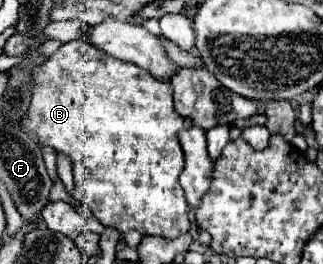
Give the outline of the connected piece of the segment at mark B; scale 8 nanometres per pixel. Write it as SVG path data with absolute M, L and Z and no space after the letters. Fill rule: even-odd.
M83 39L69 41L69 43L61 45L51 55L51 59L47 59L45 63L33 67L31 81L33 81L31 103L29 103L27 115L21 121L21 127L23 127L25 133L29 133L33 139L37 139L39 145L53 147L53 149L57 149L59 153L63 153L63 155L67 155L71 159L73 171L75 171L75 199L83 201L103 225L115 225L121 233L139 231L143 235L159 235L159 237L165 237L165 239L175 239L175 237L179 237L179 235L189 231L189 217L187 217L189 205L185 199L184 191L179 185L179 173L183 169L183 151L181 151L181 145L177 141L177 131L189 127L191 121L183 119L183 117L179 117L175 113L175 109L173 109L173 93L171 93L171 89L169 89L169 85L165 81L155 79L147 69L141 69L135 63L109 57L105 51L101 51L101 49L93 47L93 45L87 45Z

